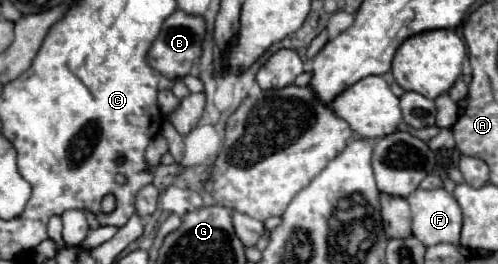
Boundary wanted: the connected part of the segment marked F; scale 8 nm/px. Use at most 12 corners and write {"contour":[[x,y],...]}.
{"contour":[[443,188],[415,190],[411,232],[425,246],[459,244],[461,208]]}

